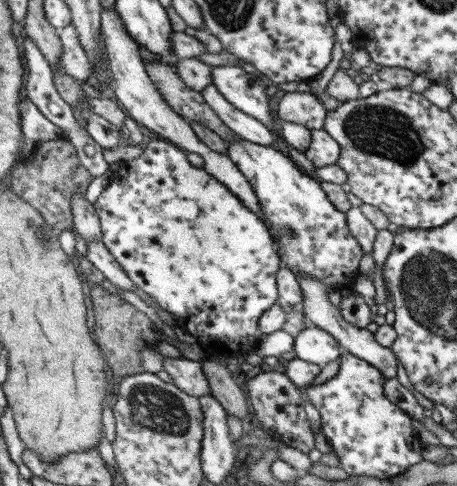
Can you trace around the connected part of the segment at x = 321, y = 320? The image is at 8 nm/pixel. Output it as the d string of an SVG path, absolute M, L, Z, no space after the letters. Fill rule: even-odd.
M298 272L295 276L300 289L304 292L304 300L301 302L302 309L307 318L313 323L312 326L325 330L325 332L328 332L338 342L340 348L343 348L345 351L349 352L349 354L352 354L379 369L383 374L383 377L385 377L385 380L396 378L396 356L390 349L377 344L373 333L367 331L367 329L355 328L352 324L343 320L339 309L335 308L329 302L327 295L328 290L318 278L312 278L312 276L302 274L302 272Z

